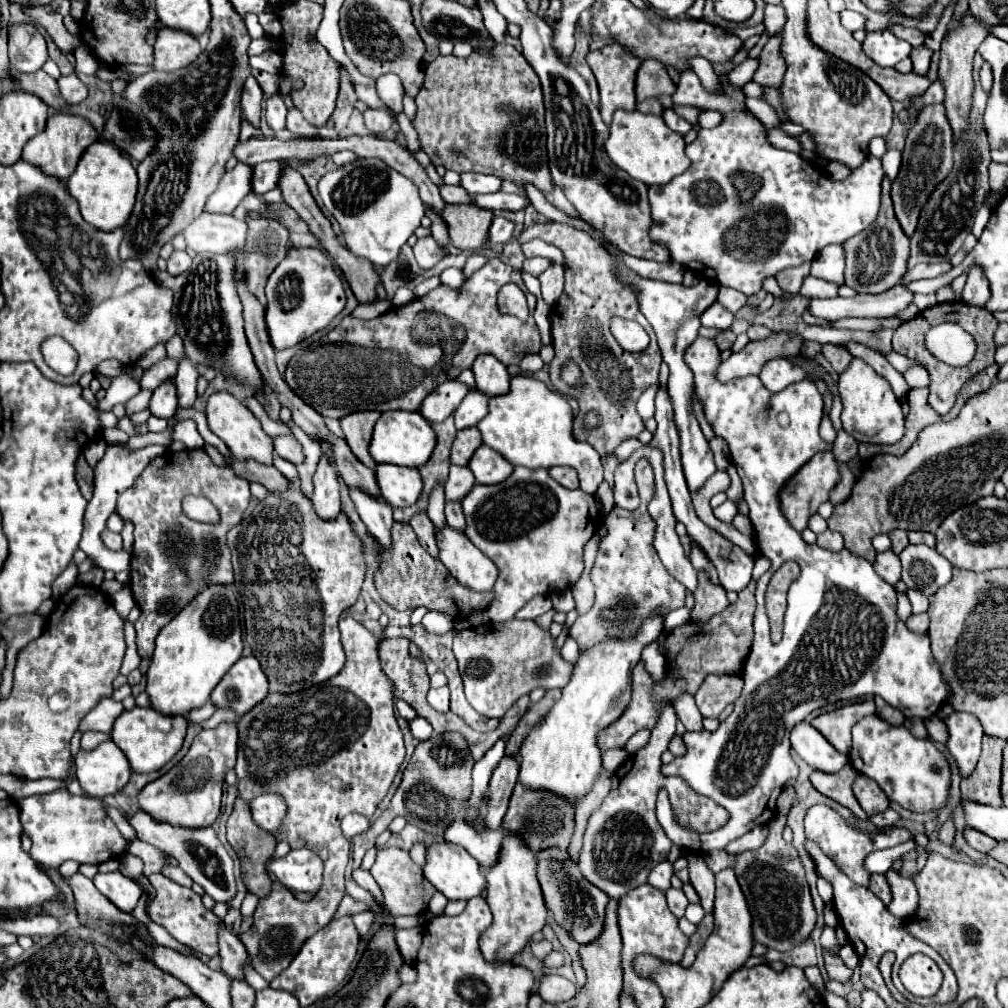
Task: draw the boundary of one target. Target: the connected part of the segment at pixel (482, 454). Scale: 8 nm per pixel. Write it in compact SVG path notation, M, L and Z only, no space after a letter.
M481 445L473 453L473 457L471 457L467 467L473 471L477 483L481 483L481 485L485 485L485 483L491 483L491 485L493 483L501 483L513 471L513 465L503 455L499 455L497 451L493 451L487 445Z

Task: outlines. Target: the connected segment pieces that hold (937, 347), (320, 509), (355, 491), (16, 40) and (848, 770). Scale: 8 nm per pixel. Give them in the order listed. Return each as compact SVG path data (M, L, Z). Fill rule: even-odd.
M942 323L929 329L925 339L927 349L941 361L953 367L963 367L973 359L975 341L955 323Z
M323 455L319 461L319 467L313 475L313 485L315 485L315 493L313 493L313 507L315 513L325 519L331 521L339 515L341 511L341 501L339 501L339 483L337 483L337 473L335 469L329 465L327 457Z
M349 487L349 497L355 503L357 513L359 513L361 521L367 525L369 533L375 535L383 547L389 547L391 545L389 529L393 525L393 507L389 507L387 501L381 501L381 497L375 497L361 487Z
M19 23L9 29L9 59L17 73L35 73L49 59L45 39L33 23Z
M845 765L845 769L837 771L837 773L823 773L823 771L813 771L811 773L811 783L813 787L823 793L825 797L841 803L843 807L847 807L857 819L867 819L865 811L861 809L861 805L857 803L853 791L851 791L851 783L855 779L857 771L851 765Z

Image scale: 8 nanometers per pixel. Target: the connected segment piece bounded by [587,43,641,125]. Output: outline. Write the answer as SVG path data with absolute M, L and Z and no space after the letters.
M617 43L605 45L599 51L587 55L587 65L591 67L601 97L601 115L609 125L615 109L633 111L635 109L635 71L641 61L627 53L621 57L621 47Z

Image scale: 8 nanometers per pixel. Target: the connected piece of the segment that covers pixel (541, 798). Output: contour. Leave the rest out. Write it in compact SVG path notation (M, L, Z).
M515 785L511 807L503 819L503 827L511 831L519 831L525 837L525 843L537 851L547 849L549 845L565 845L569 847L573 835L573 809L565 805L565 801L557 801L557 797L545 797L545 793L529 793L523 785Z

